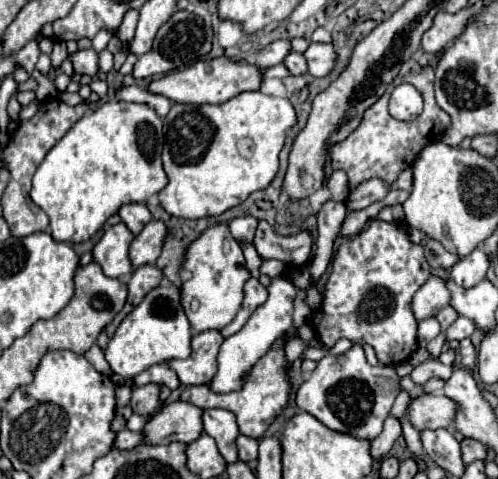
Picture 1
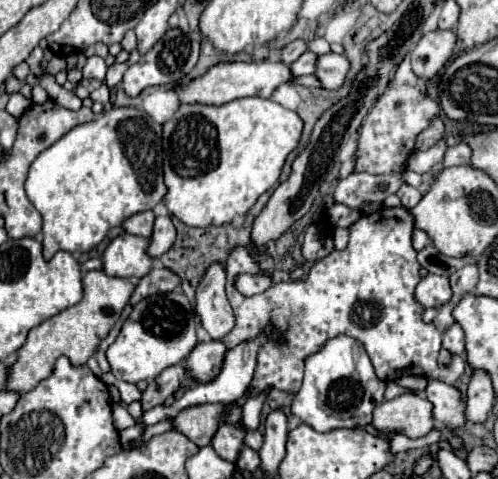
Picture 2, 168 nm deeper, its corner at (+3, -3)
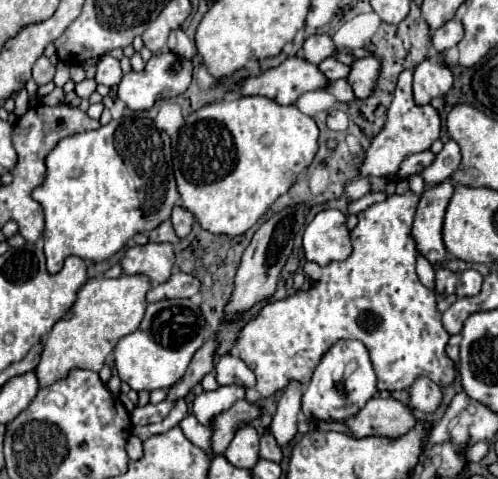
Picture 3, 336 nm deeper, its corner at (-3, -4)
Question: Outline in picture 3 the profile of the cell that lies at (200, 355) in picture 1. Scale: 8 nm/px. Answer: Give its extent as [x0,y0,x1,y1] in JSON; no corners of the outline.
[216,355,256,389]

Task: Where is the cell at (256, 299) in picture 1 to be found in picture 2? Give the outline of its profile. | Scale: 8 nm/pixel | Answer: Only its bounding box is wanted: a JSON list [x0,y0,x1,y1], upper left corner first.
[222,208,466,396]

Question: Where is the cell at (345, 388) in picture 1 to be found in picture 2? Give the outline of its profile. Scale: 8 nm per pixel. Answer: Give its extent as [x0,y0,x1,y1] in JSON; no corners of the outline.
[292,336,386,432]

